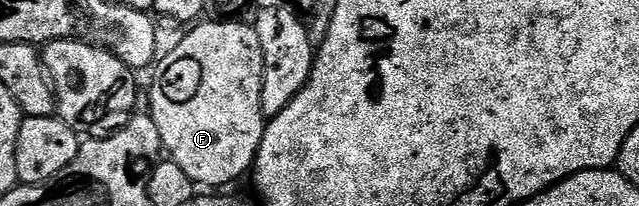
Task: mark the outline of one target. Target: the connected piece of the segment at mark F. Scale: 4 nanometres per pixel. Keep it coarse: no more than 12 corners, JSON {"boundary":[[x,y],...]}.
{"boundary":[[199,22],[166,56],[148,113],[196,185],[249,172],[268,122],[264,49]]}

